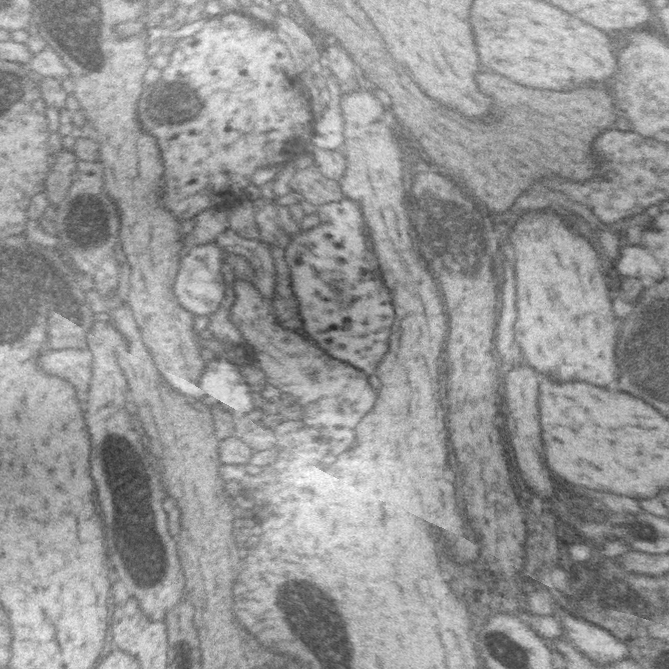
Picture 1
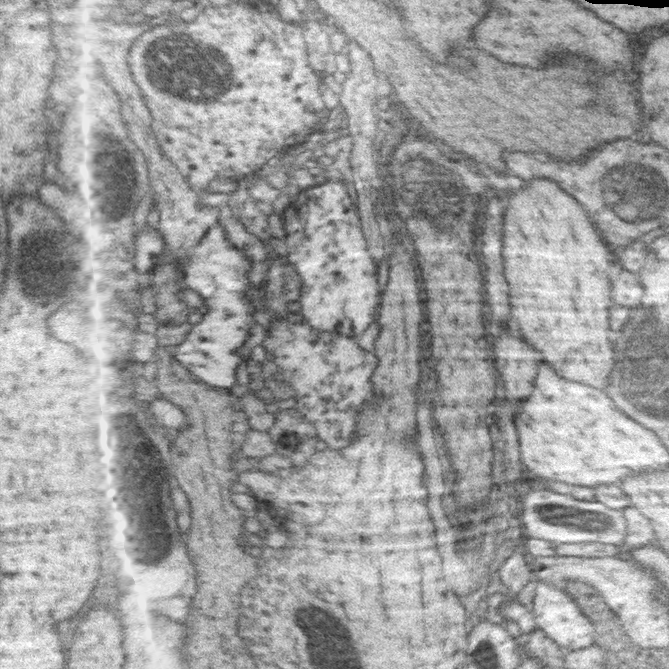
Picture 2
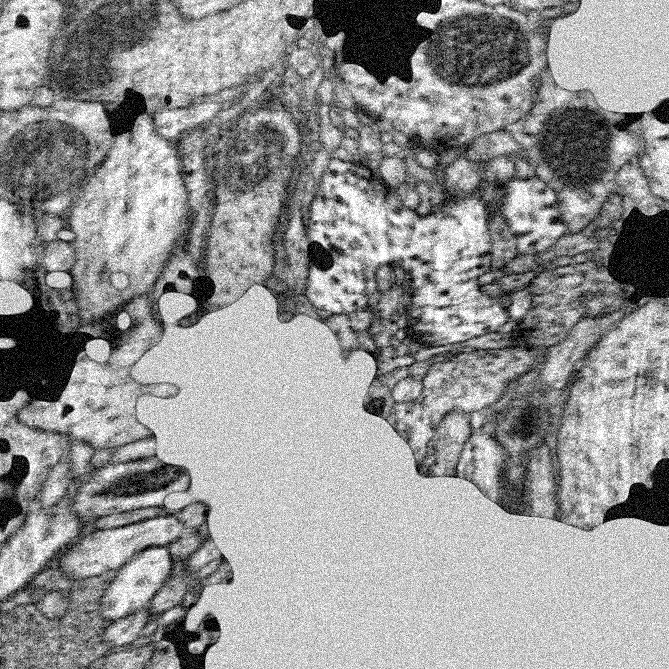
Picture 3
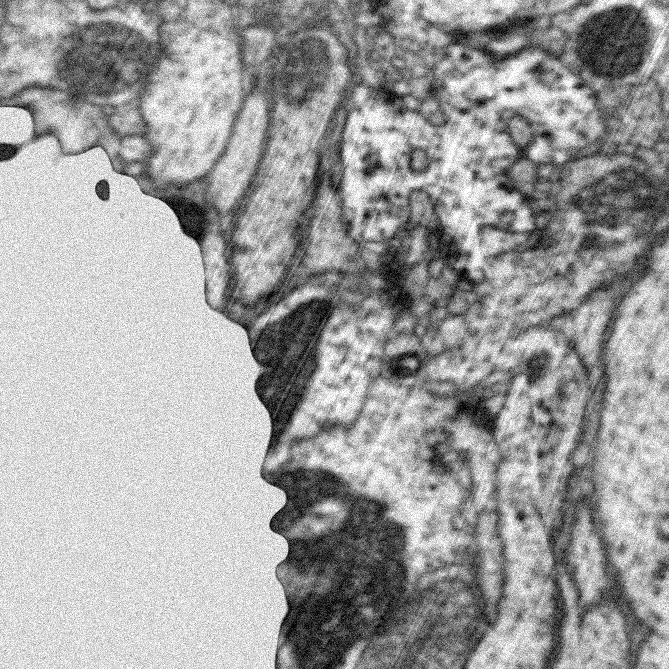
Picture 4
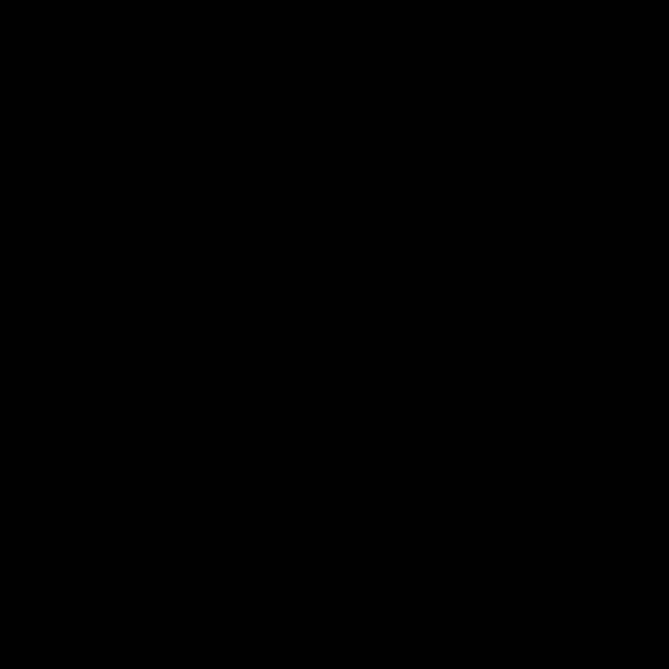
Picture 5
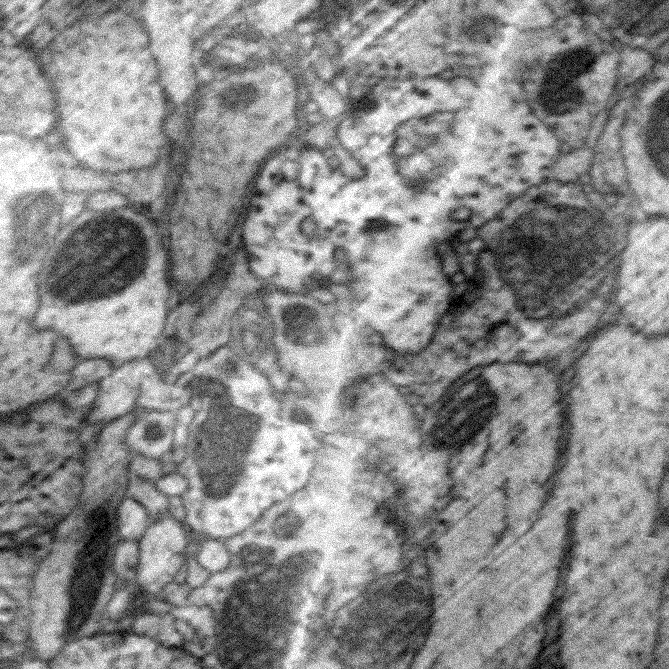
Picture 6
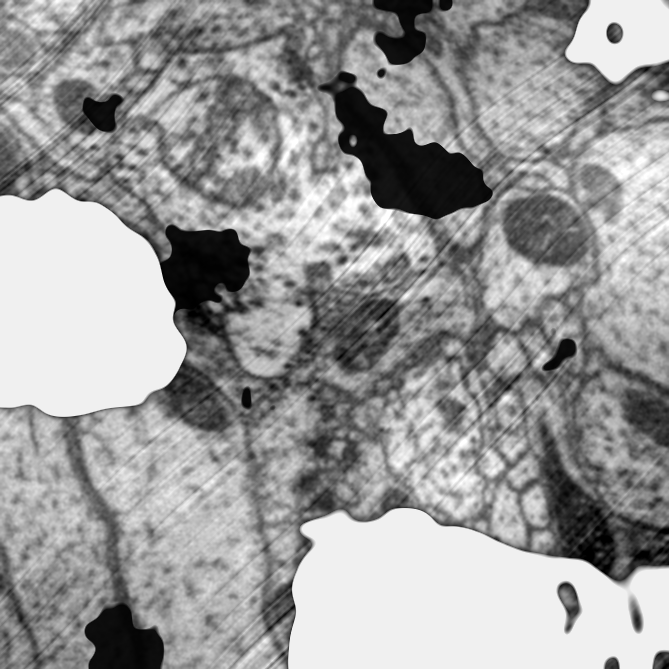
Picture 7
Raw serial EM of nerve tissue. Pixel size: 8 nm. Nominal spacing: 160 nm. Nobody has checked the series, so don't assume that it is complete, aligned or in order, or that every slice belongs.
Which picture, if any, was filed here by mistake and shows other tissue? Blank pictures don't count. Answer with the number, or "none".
none

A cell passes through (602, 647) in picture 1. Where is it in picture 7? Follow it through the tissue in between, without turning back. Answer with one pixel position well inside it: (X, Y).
(534, 504)

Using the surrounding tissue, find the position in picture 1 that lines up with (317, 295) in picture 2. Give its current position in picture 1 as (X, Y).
(324, 329)

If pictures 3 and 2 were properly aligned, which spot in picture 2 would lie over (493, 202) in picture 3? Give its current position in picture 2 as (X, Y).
(187, 224)

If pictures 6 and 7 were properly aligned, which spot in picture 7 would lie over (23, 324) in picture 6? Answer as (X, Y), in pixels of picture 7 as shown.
(616, 299)

